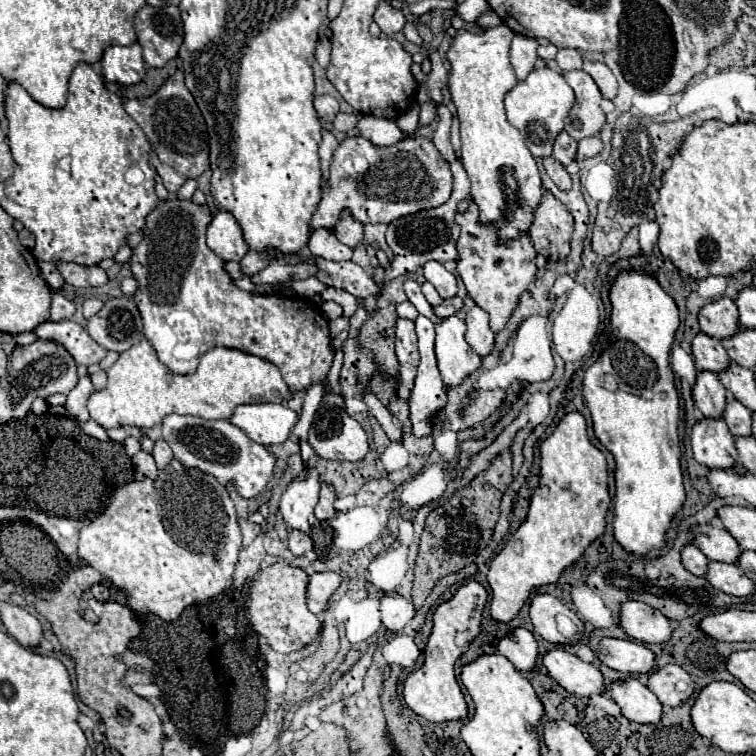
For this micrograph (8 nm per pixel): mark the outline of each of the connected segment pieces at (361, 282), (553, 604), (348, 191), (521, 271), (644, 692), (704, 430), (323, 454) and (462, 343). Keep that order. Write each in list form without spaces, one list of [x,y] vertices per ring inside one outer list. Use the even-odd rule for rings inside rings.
[[[318,258],[318,280],[330,284],[334,288],[342,288],[356,298],[366,298],[378,292],[372,278],[354,262],[330,262]]]
[[[538,594],[538,596],[532,598],[530,620],[532,620],[536,632],[546,642],[552,642],[552,644],[576,644],[584,636],[582,620],[568,606],[564,606],[558,598],[554,598],[550,594]],[[558,616],[570,618],[574,622],[574,626],[578,628],[572,638],[566,638],[564,634],[560,634],[560,630],[558,630]]]
[[[362,136],[346,138],[332,156],[330,182],[326,182],[322,188],[324,194],[318,210],[312,216],[312,228],[334,228],[338,214],[344,208],[350,210],[352,216],[362,224],[388,224],[394,218],[442,206],[452,194],[452,172],[450,164],[438,156],[440,152],[426,136],[408,136],[386,148],[374,146]],[[346,158],[366,158],[368,168],[360,174],[360,178],[350,178],[346,174]]]
[[[470,202],[468,212],[456,214],[456,222],[462,228],[458,240],[458,272],[472,300],[488,312],[492,332],[500,332],[518,306],[522,292],[536,276],[536,250],[526,234],[522,234],[514,242],[500,244],[494,226],[482,226],[478,222],[478,206],[474,206],[474,202]]]
[[[624,678],[612,684],[610,694],[622,714],[638,724],[656,724],[662,718],[660,700],[636,678]]]
[[[706,418],[692,428],[692,454],[698,464],[710,470],[726,470],[736,464],[734,436],[722,418]]]
[[[324,392],[322,404],[318,412],[314,414],[314,424],[310,426],[308,444],[314,448],[316,456],[326,460],[362,460],[368,452],[368,436],[362,430],[362,426],[350,418],[344,410],[344,400],[338,392]]]
[[[456,315],[435,325],[435,355],[444,386],[458,386],[480,368],[480,356],[466,342],[466,324]]]

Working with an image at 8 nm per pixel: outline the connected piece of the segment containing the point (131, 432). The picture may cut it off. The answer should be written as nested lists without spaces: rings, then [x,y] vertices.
[[[116,428],[116,430],[108,430],[110,438],[116,440],[116,442],[124,442],[128,436],[134,436],[136,440],[144,440],[146,438],[146,432],[140,432],[140,428]]]

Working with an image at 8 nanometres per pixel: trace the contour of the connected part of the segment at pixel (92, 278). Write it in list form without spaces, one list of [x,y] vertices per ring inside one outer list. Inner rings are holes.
[[[58,262],[56,268],[62,274],[64,282],[72,284],[76,288],[104,286],[108,282],[106,270],[102,270],[100,266],[80,266],[80,264],[72,264],[72,262]]]

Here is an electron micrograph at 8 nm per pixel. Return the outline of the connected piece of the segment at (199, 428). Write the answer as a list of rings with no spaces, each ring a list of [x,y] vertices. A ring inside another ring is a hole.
[[[168,414],[162,422],[162,438],[186,468],[196,468],[202,474],[210,474],[222,486],[232,482],[238,494],[246,500],[258,498],[274,476],[276,456],[270,454],[266,446],[250,440],[244,430],[228,420],[204,420],[196,416]]]

